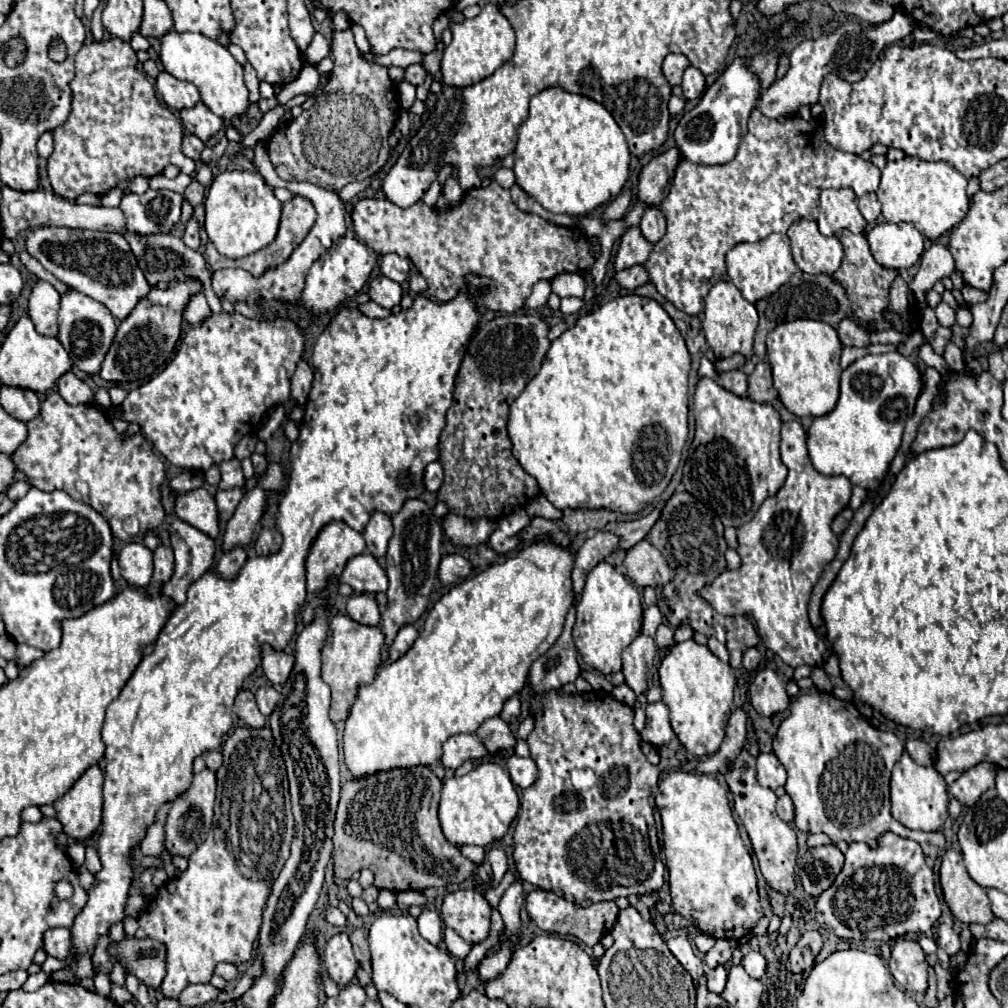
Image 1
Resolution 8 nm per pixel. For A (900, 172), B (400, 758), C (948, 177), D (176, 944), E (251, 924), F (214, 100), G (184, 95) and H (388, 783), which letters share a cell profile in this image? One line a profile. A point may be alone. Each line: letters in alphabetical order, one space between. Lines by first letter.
A C
B
D E
F
G
H

